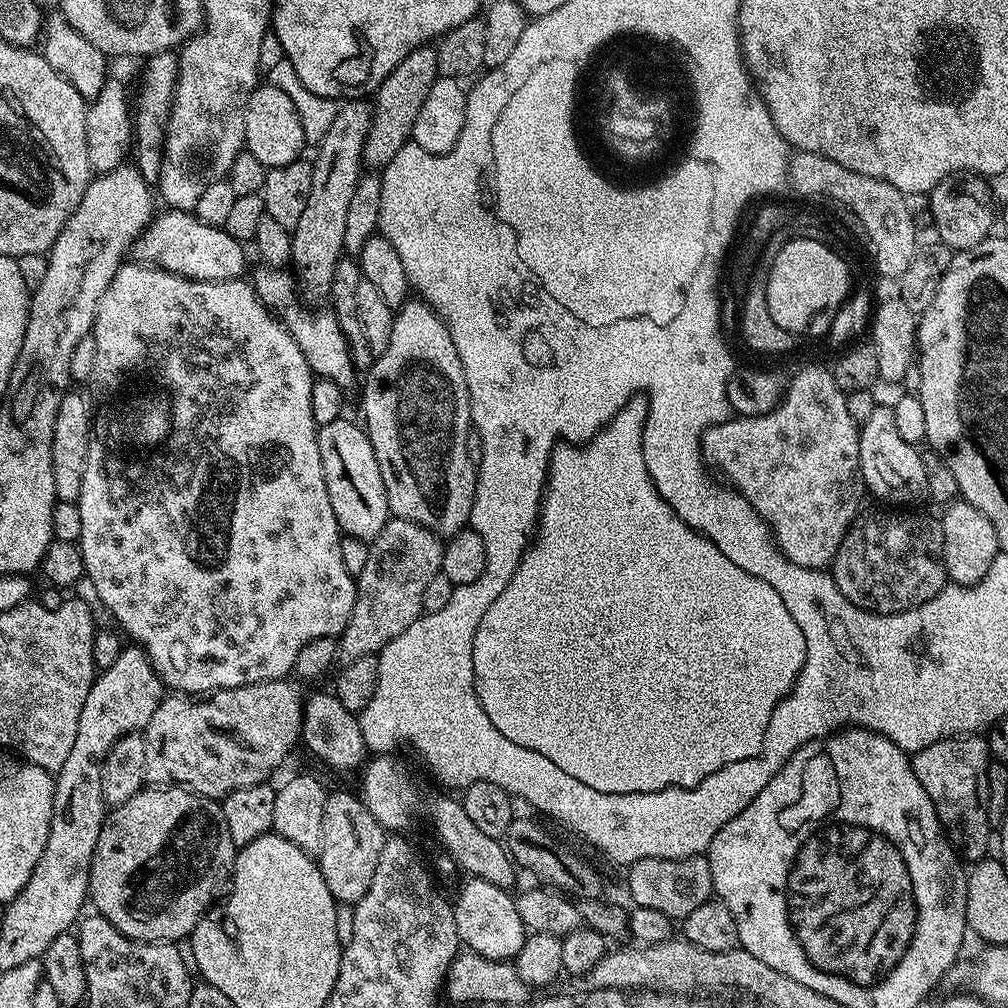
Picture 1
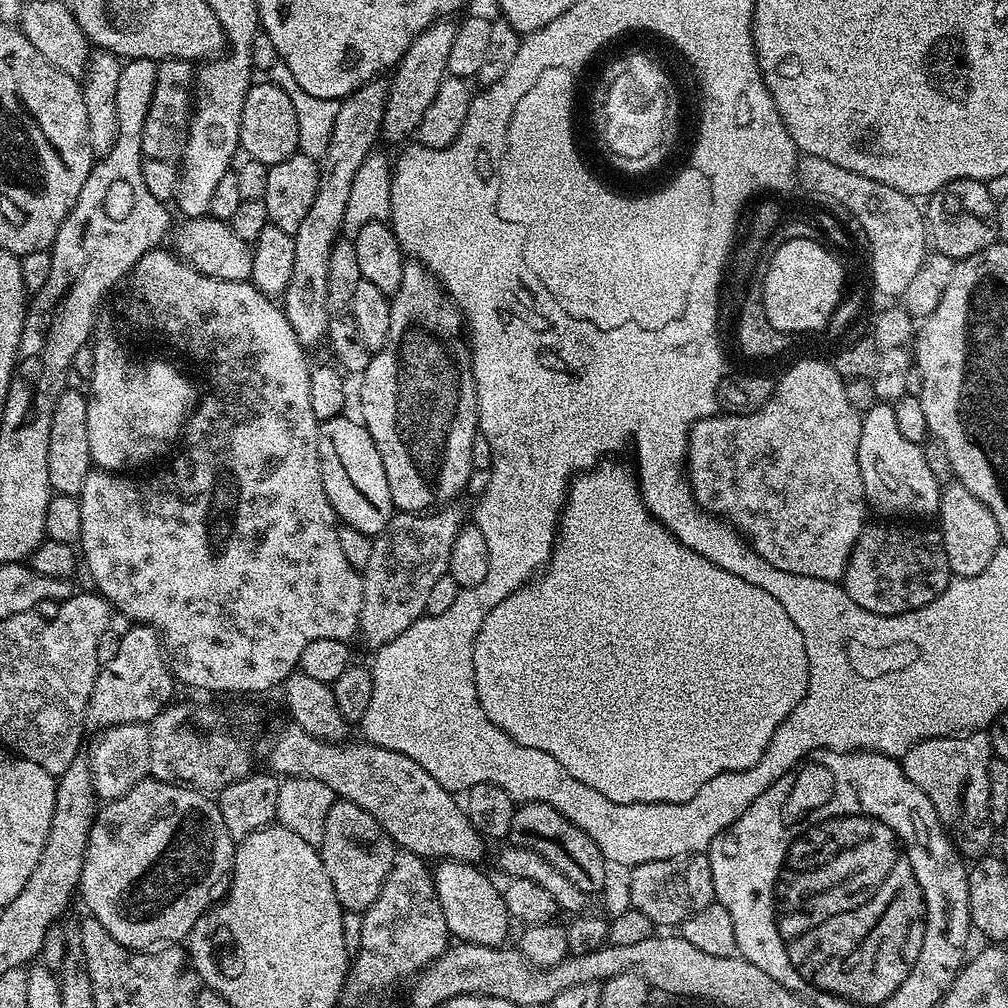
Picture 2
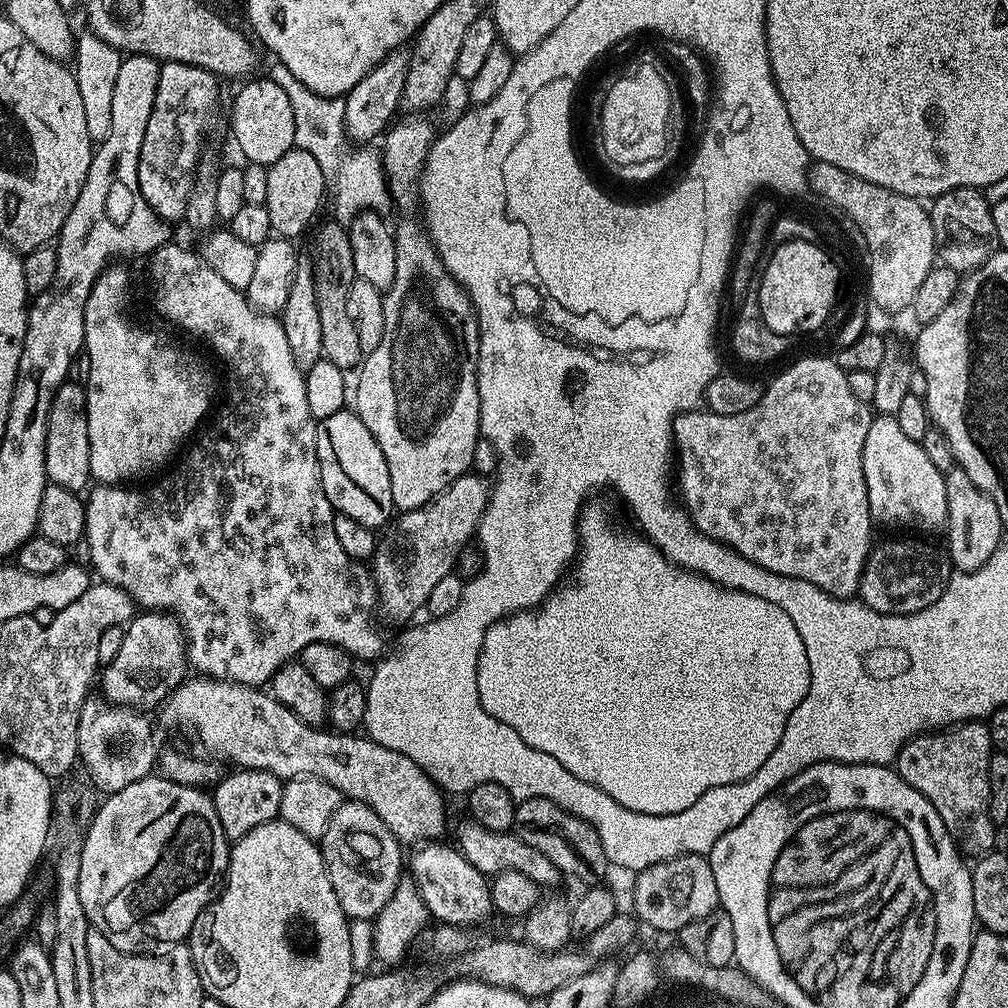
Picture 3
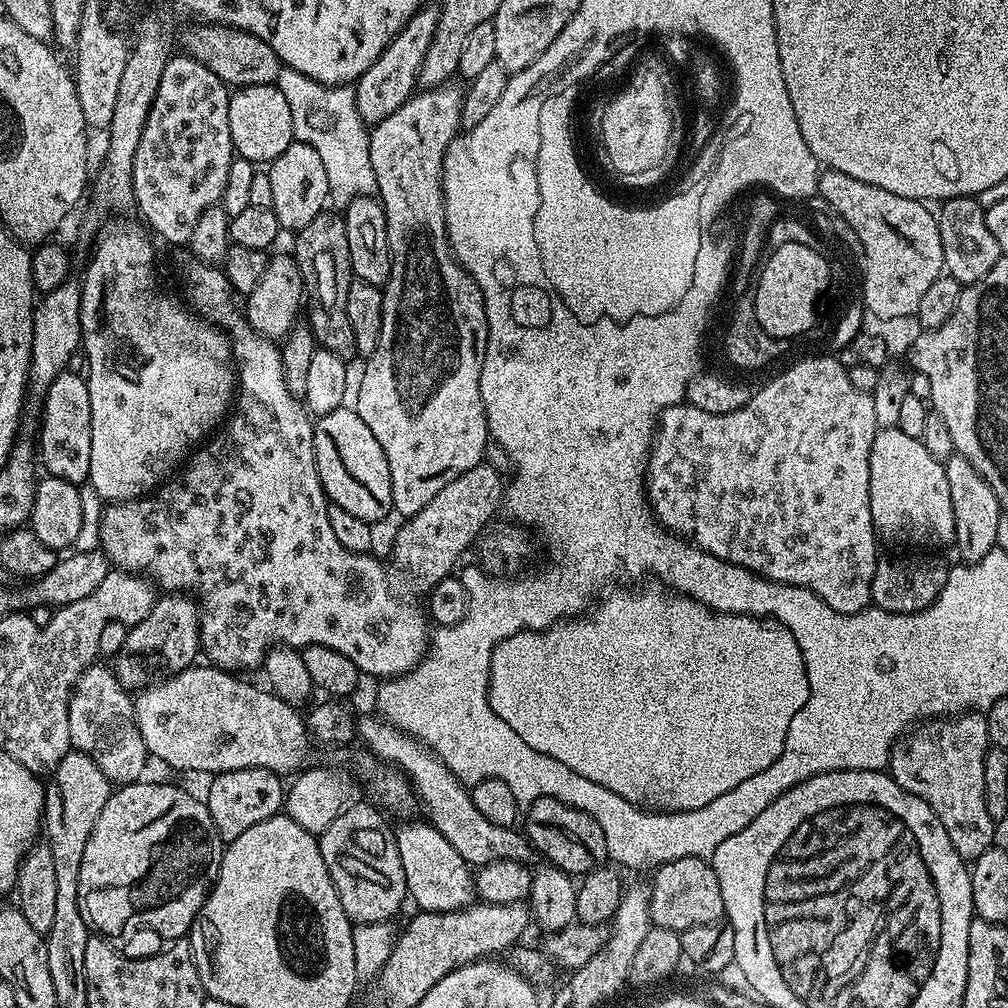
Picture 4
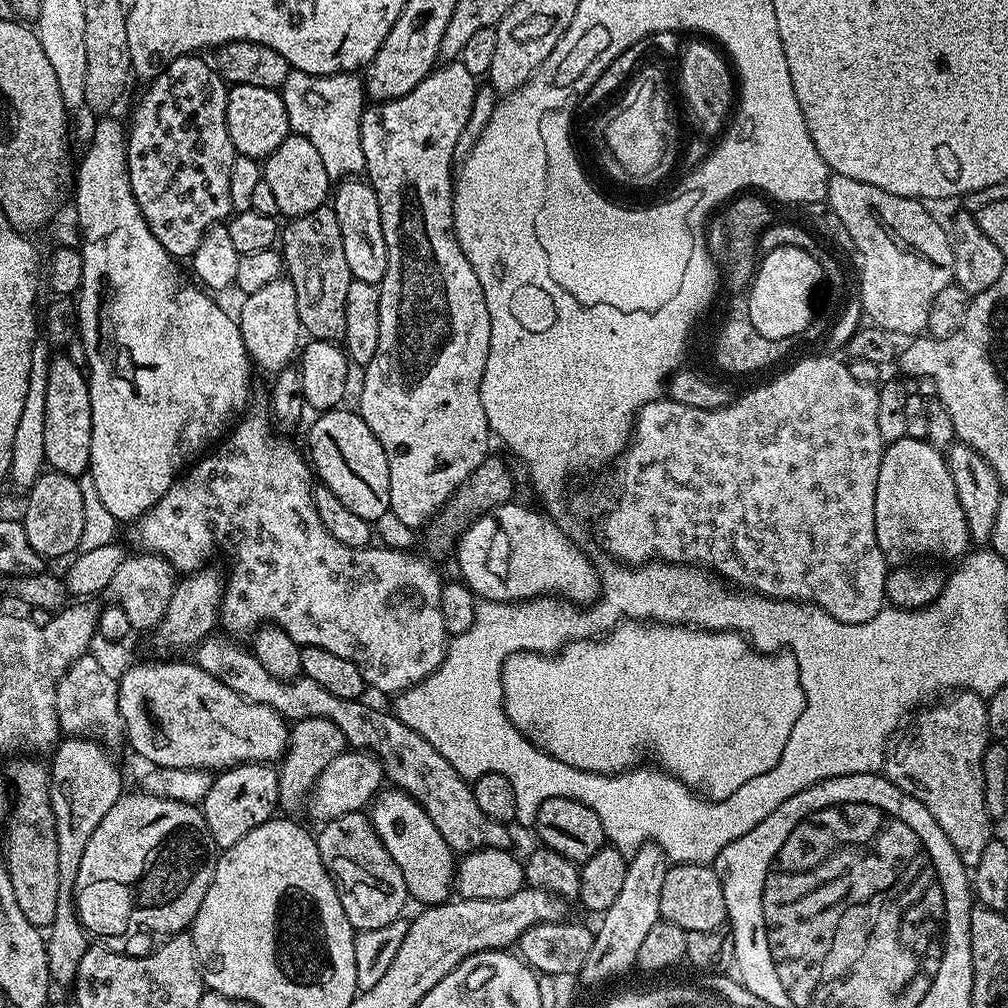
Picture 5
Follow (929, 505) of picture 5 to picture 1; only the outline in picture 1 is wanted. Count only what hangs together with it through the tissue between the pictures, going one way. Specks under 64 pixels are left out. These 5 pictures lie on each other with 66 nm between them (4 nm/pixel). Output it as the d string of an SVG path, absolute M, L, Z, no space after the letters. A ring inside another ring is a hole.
M876 407L859 425L859 430L860 474L864 477L865 489L880 500L893 500L896 506L907 505L904 504L907 500L916 500L920 495L923 497L928 487L924 457L917 445L898 435L891 407Z

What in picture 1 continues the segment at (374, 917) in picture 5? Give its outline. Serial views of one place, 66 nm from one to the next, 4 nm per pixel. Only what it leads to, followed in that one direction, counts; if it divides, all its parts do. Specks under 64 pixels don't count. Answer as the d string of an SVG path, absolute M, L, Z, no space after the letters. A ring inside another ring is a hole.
M332 792L322 810L322 846L318 863L330 894L341 904L355 906L370 890L370 878L374 878L374 866L386 839L386 829L370 814L359 795L348 792Z

